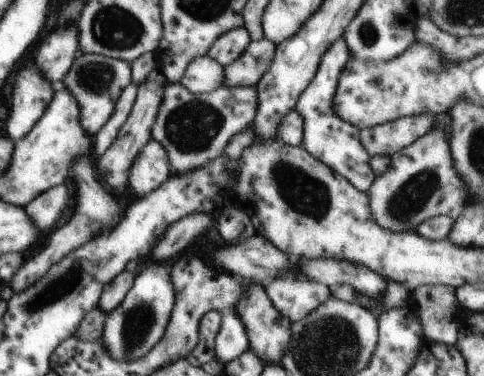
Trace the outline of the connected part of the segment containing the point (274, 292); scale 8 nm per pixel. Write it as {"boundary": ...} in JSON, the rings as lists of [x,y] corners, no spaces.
{"boundary":[[[274,278],[265,287],[271,304],[288,321],[295,322],[313,312],[330,296],[328,286],[314,280],[298,278]]]}

